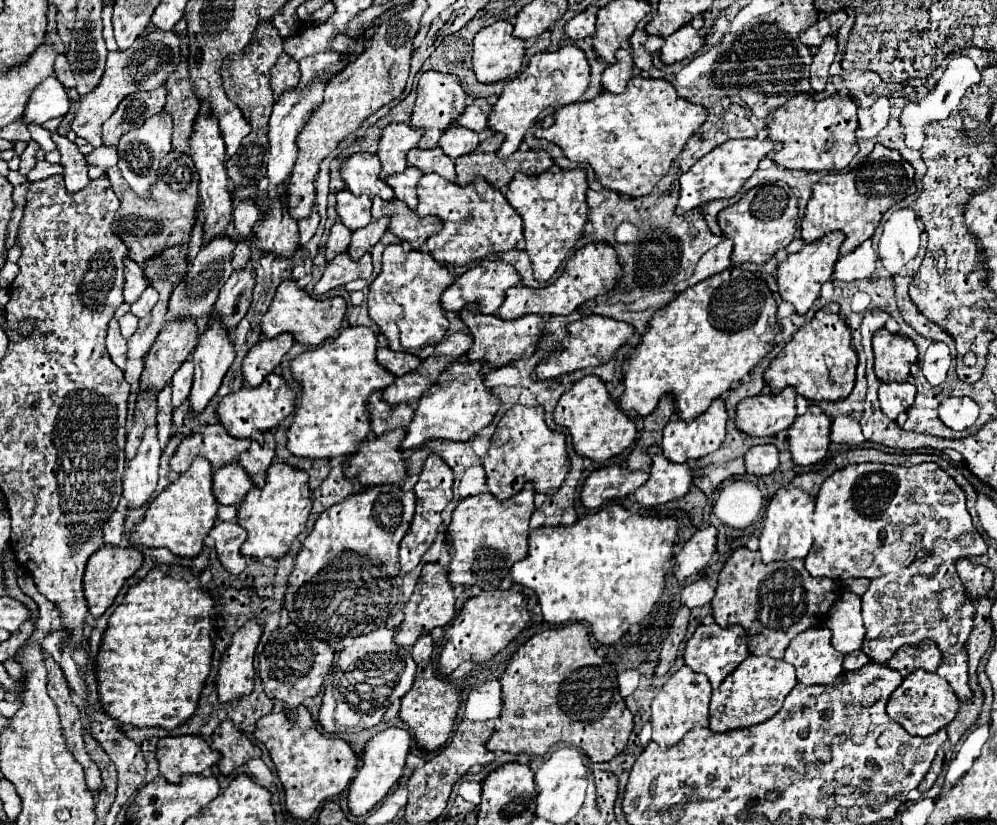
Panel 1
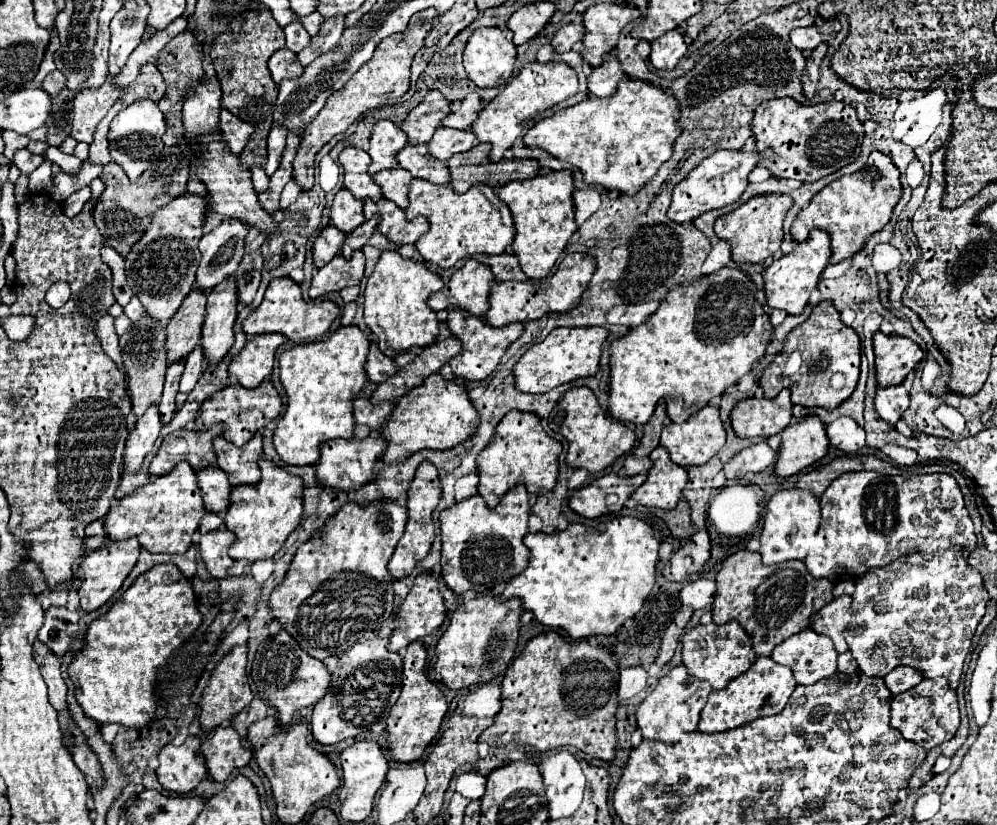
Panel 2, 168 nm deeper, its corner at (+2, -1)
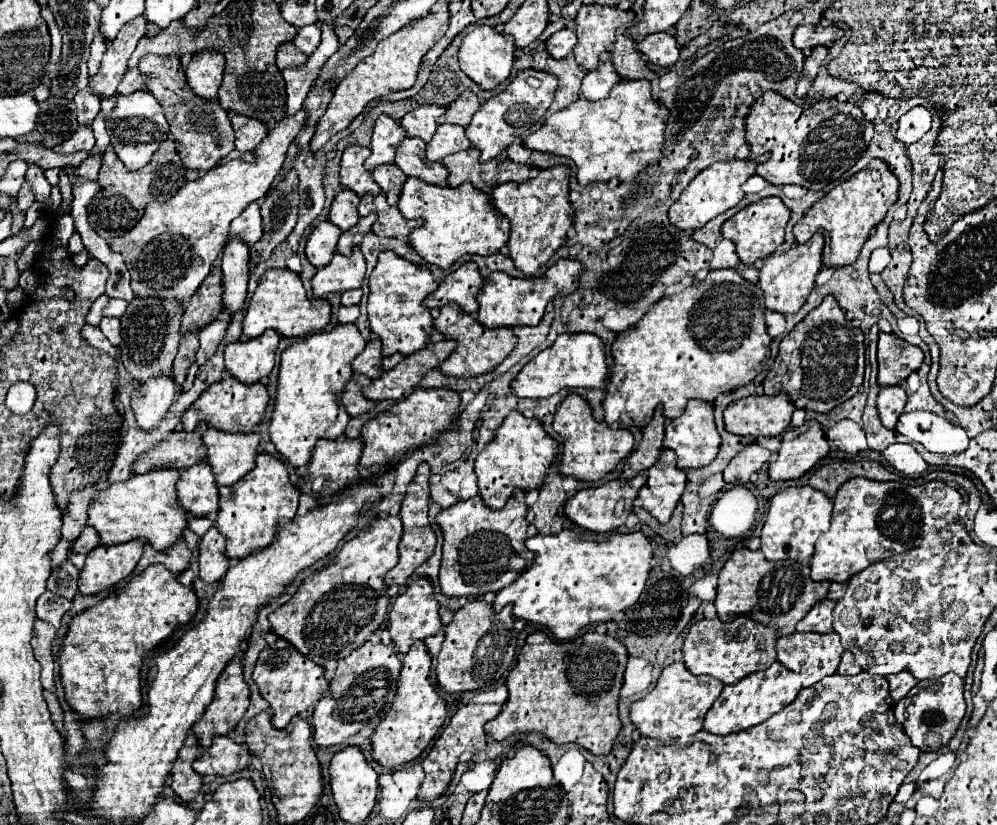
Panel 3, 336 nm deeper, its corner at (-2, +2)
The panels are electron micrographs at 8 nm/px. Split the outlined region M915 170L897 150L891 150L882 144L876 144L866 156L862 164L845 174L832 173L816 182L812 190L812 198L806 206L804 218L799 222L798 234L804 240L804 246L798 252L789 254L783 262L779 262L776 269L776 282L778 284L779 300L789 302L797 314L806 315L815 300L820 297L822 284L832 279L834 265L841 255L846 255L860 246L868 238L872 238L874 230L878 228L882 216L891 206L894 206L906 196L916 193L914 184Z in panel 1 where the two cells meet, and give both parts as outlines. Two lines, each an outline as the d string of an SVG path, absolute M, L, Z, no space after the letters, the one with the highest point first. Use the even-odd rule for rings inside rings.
M876 144L866 160L854 170L845 174L828 174L814 184L812 198L806 206L804 218L799 222L798 234L804 243L810 243L828 232L840 231L845 236L840 254L852 252L872 238L882 216L891 206L916 193L914 172L912 165L897 150Z
M832 231L818 237L810 243L805 243L798 252L789 254L783 262L779 262L776 269L779 300L789 302L797 314L806 315L815 300L820 297L822 284L832 279L834 265L841 256L840 248L844 245L843 232Z

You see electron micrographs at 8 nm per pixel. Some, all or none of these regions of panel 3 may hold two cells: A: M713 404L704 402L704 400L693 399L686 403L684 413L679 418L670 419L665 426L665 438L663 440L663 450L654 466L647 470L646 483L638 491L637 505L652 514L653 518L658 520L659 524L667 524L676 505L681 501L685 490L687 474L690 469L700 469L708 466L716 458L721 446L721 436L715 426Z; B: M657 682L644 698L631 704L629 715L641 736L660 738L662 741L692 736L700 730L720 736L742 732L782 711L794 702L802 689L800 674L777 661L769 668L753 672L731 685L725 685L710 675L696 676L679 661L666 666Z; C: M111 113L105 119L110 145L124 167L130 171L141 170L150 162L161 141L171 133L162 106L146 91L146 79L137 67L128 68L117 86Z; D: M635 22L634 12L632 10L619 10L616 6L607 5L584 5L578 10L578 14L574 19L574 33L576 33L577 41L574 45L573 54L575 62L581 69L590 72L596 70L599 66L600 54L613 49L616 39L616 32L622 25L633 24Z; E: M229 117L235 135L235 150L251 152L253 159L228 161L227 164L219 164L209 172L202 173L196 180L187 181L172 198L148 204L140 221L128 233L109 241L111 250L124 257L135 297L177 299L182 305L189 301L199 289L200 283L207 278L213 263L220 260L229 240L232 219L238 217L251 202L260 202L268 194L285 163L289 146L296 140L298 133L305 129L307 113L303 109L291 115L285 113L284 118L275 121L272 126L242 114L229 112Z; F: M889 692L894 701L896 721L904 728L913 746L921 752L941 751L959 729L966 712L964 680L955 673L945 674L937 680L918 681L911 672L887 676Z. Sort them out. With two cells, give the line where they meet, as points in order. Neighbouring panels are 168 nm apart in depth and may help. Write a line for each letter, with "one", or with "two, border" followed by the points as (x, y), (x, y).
A: two, border (663, 449), (670, 449), (676, 456), (675, 464), (685, 471)
B: two, border (725, 685), (707, 710), (702, 722), (703, 729)
C: two, border (145, 91), (136, 90), (127, 94), (117, 94)
D: one
E: two, border (270, 126), (263, 138), (250, 151)
F: two, border (919, 681), (907, 693), (895, 703)

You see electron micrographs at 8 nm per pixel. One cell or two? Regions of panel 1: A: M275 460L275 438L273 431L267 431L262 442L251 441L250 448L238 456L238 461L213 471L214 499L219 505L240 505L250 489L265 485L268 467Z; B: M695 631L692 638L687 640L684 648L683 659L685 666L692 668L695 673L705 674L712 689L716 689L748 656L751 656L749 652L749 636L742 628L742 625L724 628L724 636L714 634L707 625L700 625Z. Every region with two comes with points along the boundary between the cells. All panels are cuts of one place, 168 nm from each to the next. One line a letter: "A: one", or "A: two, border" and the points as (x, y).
A: two, border (237, 461), (246, 474), (254, 486)
B: one

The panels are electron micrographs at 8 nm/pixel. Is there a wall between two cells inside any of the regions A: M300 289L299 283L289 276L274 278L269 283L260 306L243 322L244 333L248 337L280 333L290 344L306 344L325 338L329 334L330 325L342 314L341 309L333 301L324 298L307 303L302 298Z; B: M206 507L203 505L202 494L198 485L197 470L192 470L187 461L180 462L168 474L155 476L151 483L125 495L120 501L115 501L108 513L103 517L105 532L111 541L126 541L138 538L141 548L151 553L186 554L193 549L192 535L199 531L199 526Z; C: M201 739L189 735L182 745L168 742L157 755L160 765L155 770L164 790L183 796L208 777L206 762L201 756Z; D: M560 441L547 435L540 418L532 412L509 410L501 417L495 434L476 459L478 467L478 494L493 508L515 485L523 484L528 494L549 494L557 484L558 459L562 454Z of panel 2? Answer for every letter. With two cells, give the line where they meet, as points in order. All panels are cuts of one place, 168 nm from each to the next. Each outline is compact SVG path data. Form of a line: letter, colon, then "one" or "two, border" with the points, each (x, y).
A: one
B: one
C: one
D: one

